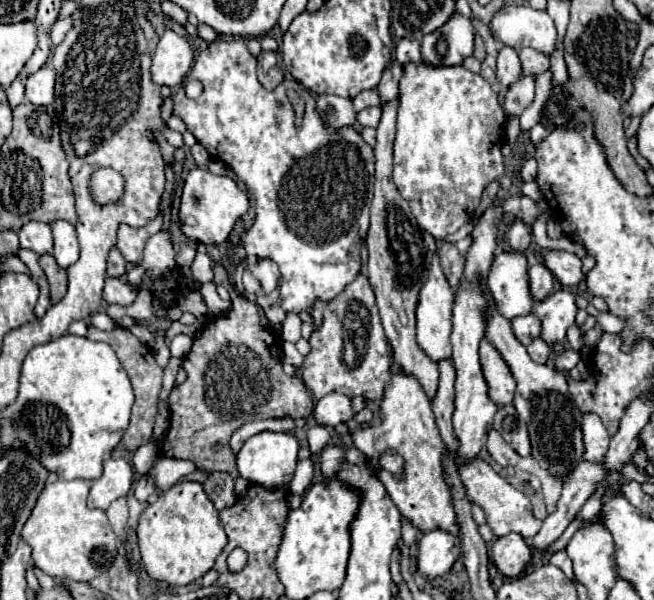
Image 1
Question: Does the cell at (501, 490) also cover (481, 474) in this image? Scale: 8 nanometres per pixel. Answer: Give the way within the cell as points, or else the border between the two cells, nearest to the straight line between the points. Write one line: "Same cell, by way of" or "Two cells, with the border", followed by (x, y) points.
Same cell, by way of (491, 482)

